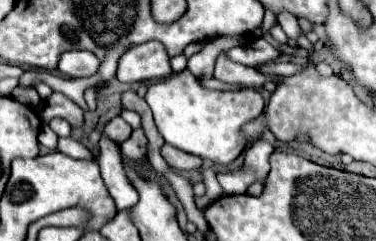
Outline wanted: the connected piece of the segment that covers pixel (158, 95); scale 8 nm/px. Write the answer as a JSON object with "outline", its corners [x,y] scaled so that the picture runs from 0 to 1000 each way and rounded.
{"outline":[[[497,286],[402,344],[391,369],[391,427],[439,593],[497,635],[524,635],[535,660],[556,660],[577,685],[609,685],[641,643],[652,618],[641,519],[694,477],[705,444],[699,402],[673,369],[561,378]]]}

